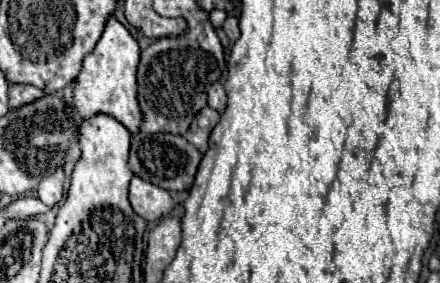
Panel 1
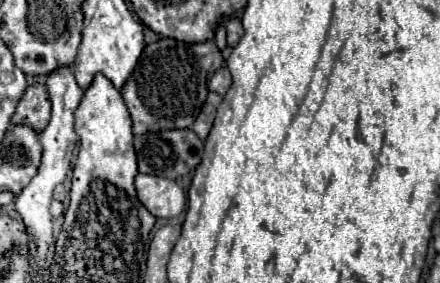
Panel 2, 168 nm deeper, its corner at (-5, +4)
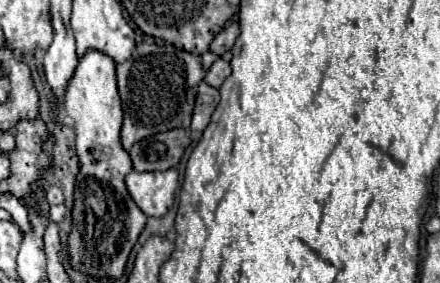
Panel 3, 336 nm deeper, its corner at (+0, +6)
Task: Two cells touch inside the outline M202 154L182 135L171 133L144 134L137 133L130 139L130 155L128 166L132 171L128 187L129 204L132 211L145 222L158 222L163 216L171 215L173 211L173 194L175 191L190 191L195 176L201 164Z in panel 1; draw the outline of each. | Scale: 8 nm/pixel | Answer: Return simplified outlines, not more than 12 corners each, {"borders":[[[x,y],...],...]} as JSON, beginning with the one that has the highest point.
{"borders":[[[137,133],[133,176],[190,191],[202,154],[182,135]],[[134,176],[132,211],[158,222],[173,211],[173,193]]]}

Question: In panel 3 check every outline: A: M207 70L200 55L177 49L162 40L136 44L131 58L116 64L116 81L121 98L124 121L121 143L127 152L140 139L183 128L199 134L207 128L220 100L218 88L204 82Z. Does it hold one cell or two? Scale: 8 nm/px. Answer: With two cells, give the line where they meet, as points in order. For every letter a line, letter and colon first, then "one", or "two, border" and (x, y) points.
A: two, border (203, 82), (197, 86), (189, 129)

